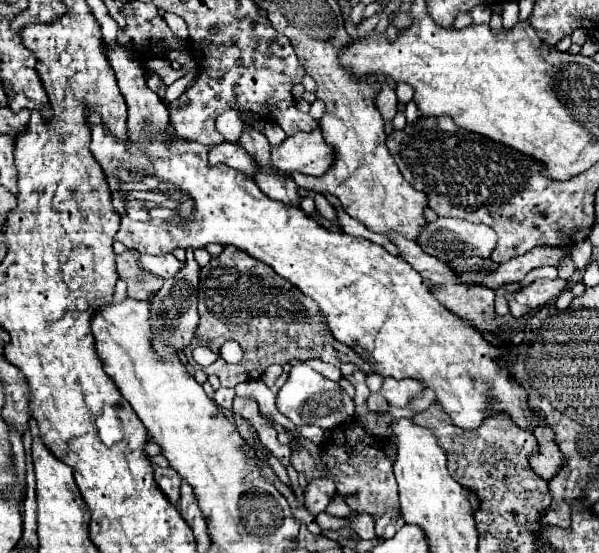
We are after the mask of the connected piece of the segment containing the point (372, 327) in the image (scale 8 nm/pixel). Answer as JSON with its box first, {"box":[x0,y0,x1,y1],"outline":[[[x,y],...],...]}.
{"box":[87,112,565,480],"outline":[[[95,112],[87,114],[87,124],[91,130],[89,150],[93,158],[99,160],[99,166],[107,176],[113,210],[121,216],[121,230],[115,240],[139,254],[171,254],[175,248],[197,250],[209,242],[217,242],[221,246],[233,244],[249,256],[269,264],[279,276],[289,280],[303,294],[311,296],[325,314],[325,322],[333,336],[357,354],[363,354],[377,374],[393,376],[397,380],[415,378],[425,382],[425,386],[435,392],[435,402],[441,404],[457,428],[477,430],[485,418],[507,414],[519,428],[531,430],[537,438],[537,452],[529,456],[529,466],[537,476],[551,480],[565,464],[565,458],[553,440],[553,430],[543,424],[541,412],[533,412],[529,406],[527,392],[509,374],[501,350],[489,344],[471,324],[447,310],[433,296],[433,284],[421,278],[421,274],[403,258],[391,256],[383,246],[373,244],[371,240],[329,232],[313,216],[307,216],[301,206],[293,208],[293,204],[277,204],[275,200],[269,200],[261,188],[257,188],[255,180],[245,180],[245,176],[241,176],[235,168],[225,164],[209,168],[209,164],[205,164],[209,148],[181,140],[173,130],[167,134],[143,132],[141,140],[135,144],[131,140],[117,140],[117,136],[109,134],[101,116]]]}

